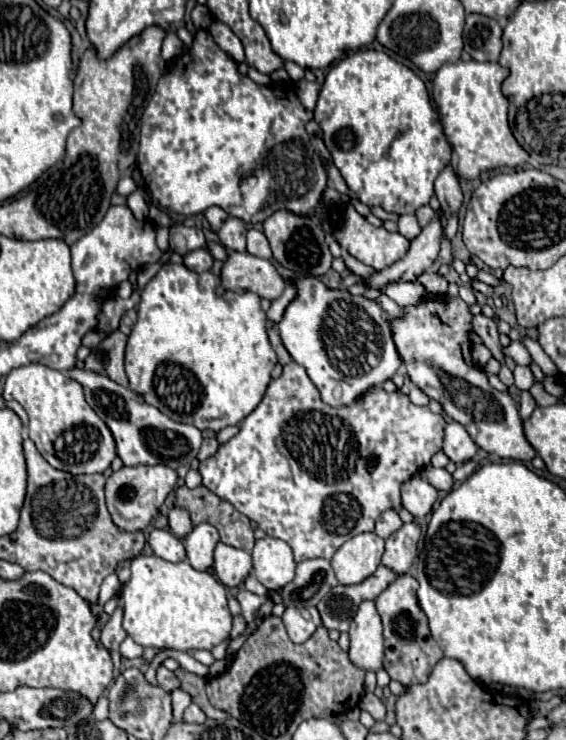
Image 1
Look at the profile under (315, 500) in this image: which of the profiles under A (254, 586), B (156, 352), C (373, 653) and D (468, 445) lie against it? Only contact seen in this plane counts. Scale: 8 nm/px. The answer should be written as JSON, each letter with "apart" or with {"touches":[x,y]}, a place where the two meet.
{"A":"apart","B":{"touches":[258,402]},"C":"apart","D":{"touches":[443,436]}}

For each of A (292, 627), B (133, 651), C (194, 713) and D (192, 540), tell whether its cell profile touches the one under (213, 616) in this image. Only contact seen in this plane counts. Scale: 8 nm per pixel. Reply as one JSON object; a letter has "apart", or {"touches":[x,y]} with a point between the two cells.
{"A":"apart","B":{"touches":[136,641]},"C":"apart","D":{"touches":[193,567]}}

